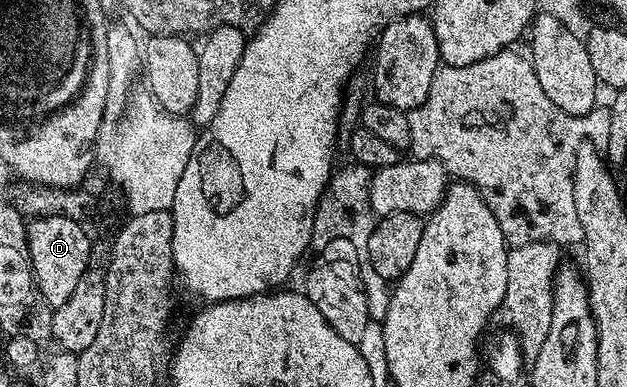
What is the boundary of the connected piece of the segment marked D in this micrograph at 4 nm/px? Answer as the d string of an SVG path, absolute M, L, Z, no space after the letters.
M44 217L31 219L26 226L26 249L30 252L31 266L34 268L35 282L44 298L55 309L64 306L72 298L72 290L80 278L91 267L91 233L86 233L81 223L64 217Z

